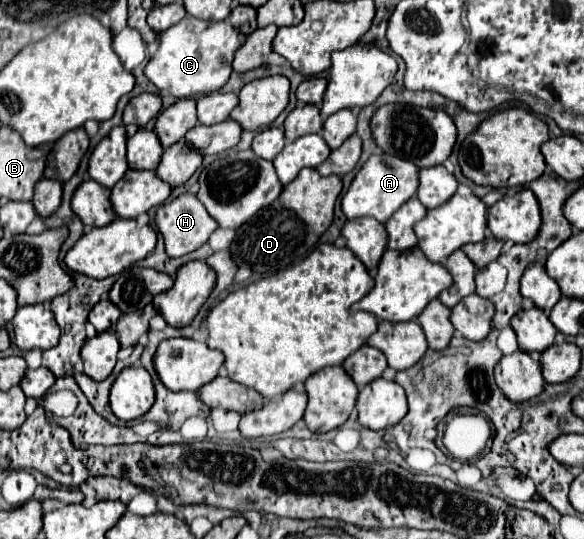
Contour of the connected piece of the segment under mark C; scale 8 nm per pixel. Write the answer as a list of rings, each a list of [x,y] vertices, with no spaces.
[[[185,16],[181,22],[161,32],[161,46],[145,66],[145,76],[159,88],[169,90],[175,98],[189,98],[197,94],[209,94],[225,86],[233,68],[233,54],[243,46],[245,34],[239,34],[227,20],[205,22],[193,16]]]

